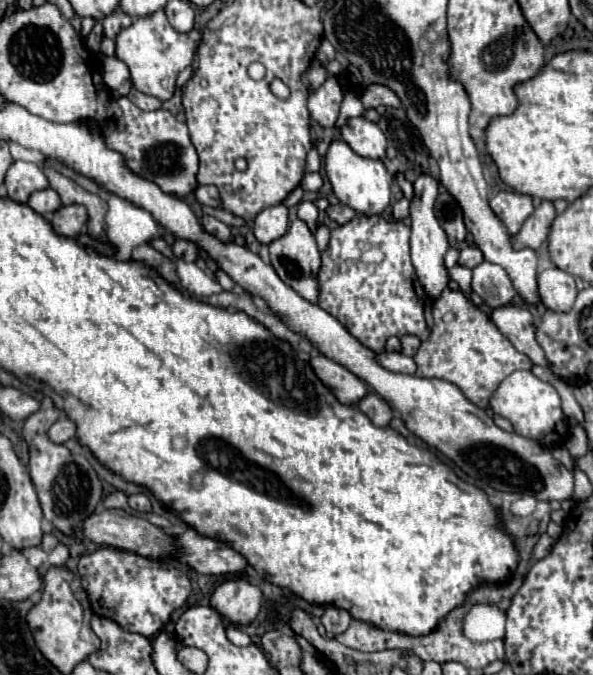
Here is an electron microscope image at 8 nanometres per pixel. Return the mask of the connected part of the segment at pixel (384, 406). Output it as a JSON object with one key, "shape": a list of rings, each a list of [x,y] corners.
{"shape":[[[375,392],[367,394],[359,404],[357,408],[369,416],[369,420],[375,424],[375,426],[381,426],[381,428],[387,428],[391,418],[393,418],[393,412],[391,412],[391,406]]]}

